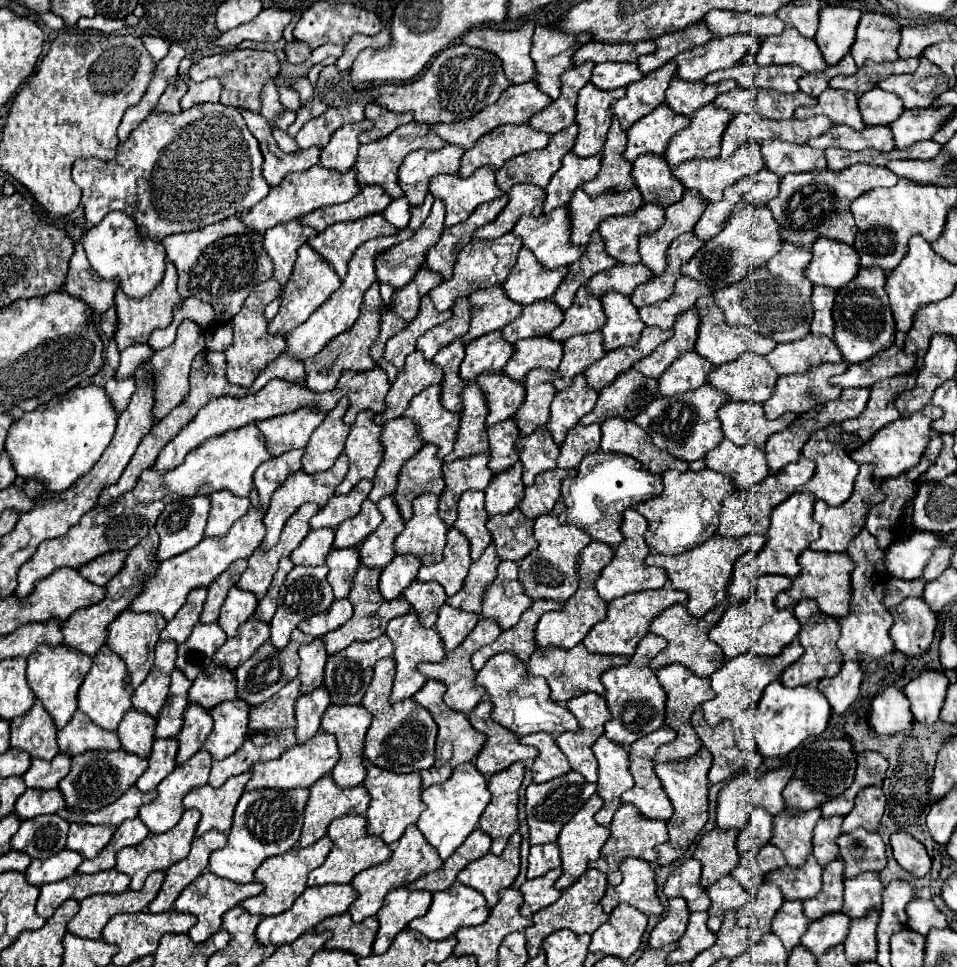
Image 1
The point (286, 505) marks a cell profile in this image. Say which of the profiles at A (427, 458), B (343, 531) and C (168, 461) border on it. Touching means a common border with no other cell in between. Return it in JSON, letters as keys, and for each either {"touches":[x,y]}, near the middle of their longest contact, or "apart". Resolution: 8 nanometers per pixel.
{"A":"apart","B":"apart","C":"apart"}

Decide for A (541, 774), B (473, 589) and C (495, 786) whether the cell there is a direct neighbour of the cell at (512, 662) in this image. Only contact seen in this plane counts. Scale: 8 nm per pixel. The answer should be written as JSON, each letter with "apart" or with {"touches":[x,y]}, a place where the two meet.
{"A":{"touches":[538,731]},"B":"apart","C":"apart"}

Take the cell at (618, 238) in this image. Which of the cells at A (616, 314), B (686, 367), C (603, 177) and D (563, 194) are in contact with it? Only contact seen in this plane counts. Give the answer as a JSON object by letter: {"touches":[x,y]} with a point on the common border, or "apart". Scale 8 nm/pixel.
{"A":"apart","B":"apart","C":"apart","D":"apart"}

